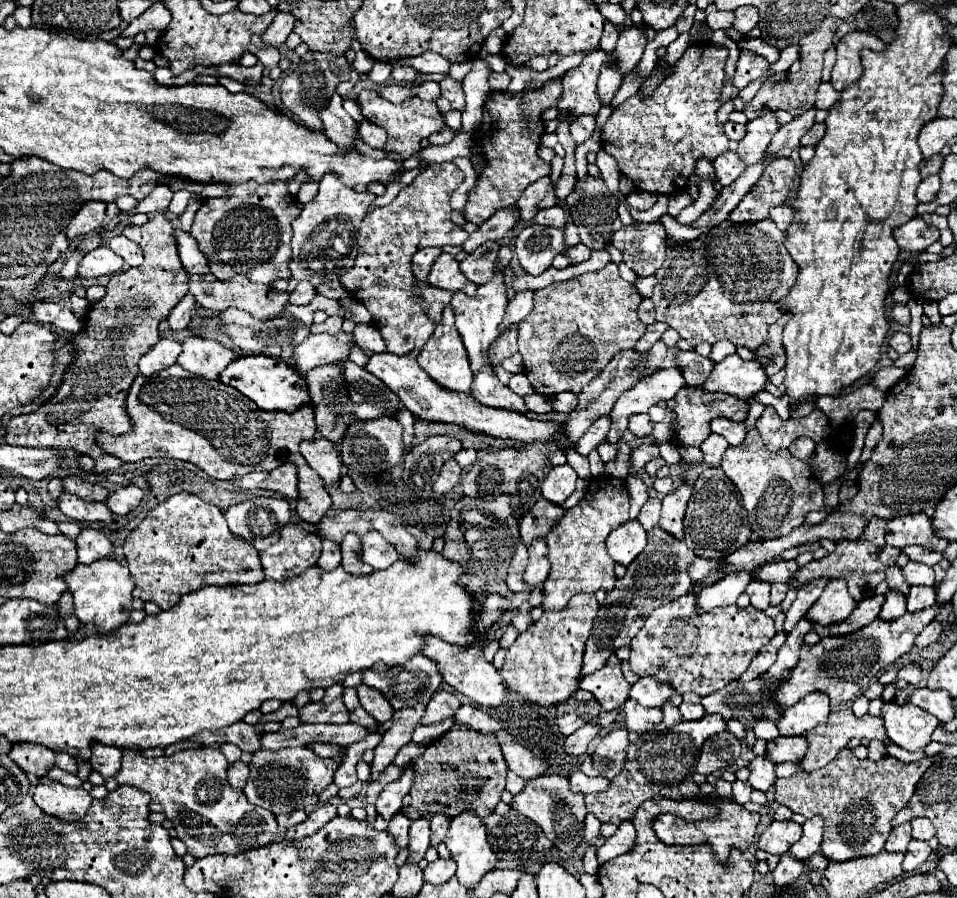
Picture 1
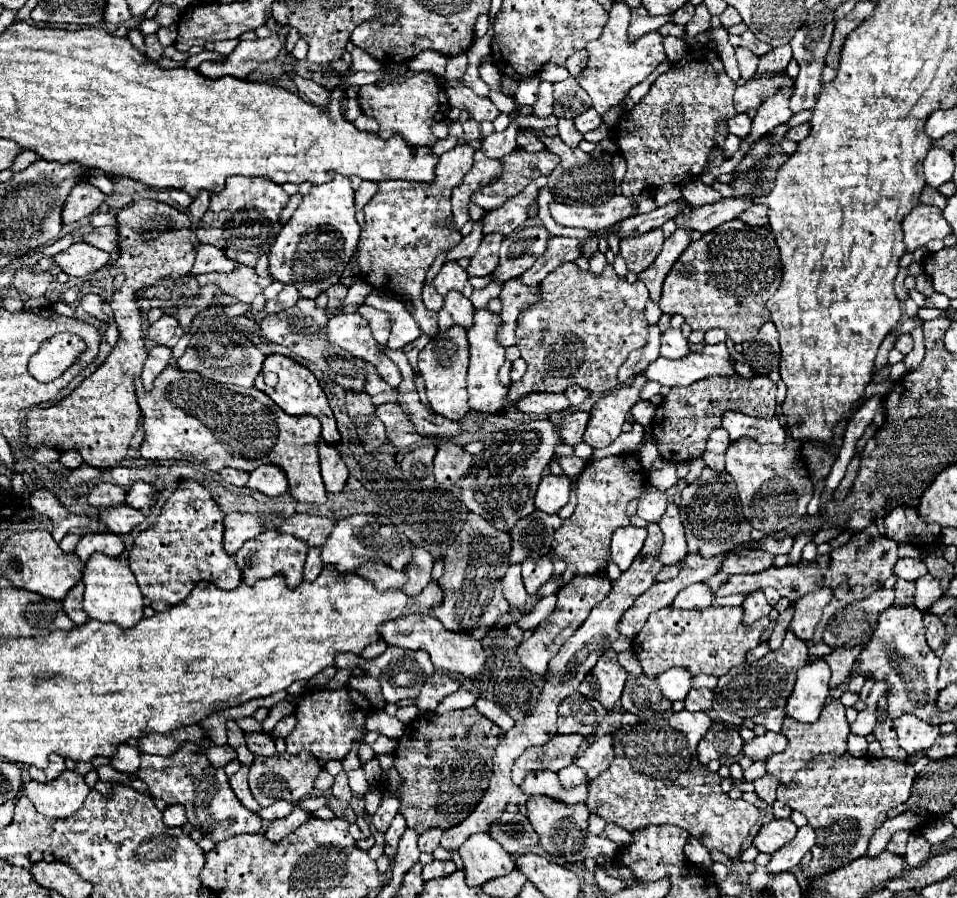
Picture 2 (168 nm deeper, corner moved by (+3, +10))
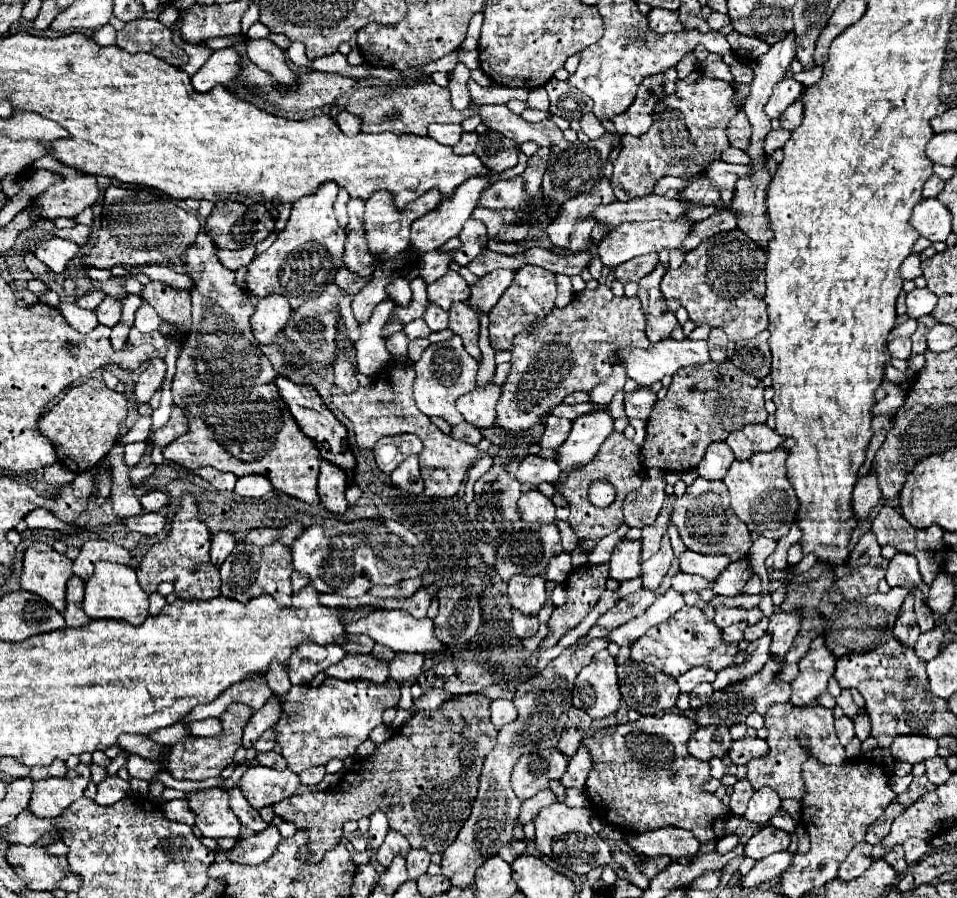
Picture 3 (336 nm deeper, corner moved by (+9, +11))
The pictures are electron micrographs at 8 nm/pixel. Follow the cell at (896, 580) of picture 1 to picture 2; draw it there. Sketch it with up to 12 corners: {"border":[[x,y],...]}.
{"border":[[896,579],[894,605],[912,603],[914,581]]}

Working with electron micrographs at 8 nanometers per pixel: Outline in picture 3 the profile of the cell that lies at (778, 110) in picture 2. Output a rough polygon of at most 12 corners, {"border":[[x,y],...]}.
{"border":[[784,78],[774,86],[766,104],[770,118],[780,114],[798,98],[804,88],[794,78]]}

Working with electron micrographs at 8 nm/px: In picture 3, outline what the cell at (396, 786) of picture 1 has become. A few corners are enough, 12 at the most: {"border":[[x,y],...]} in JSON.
{"border":[[386,814],[370,816],[368,846],[378,850],[388,832]]}

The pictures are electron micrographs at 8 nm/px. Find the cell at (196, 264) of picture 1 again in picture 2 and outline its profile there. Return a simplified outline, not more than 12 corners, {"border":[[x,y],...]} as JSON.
{"border":[[194,245],[192,275],[238,267],[212,245]]}

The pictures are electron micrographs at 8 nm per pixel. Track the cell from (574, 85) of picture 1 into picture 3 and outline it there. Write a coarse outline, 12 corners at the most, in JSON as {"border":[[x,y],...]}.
{"border":[[568,82],[544,88],[550,114],[572,122],[592,112],[592,100]]}

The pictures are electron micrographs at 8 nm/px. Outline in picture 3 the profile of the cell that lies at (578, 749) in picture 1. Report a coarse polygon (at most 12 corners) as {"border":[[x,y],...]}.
{"border":[[556,748],[522,756],[512,772],[520,800],[560,780],[568,760]]}

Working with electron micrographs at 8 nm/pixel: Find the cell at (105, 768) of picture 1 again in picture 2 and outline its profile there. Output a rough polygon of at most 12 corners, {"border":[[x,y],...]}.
{"border":[[118,745],[110,765],[122,773],[134,773],[140,767],[136,747]]}

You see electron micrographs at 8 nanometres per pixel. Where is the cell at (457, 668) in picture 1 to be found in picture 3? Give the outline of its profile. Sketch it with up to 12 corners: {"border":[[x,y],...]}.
{"border":[[376,610],[346,622],[348,634],[366,634],[394,652],[436,652],[430,618]]}

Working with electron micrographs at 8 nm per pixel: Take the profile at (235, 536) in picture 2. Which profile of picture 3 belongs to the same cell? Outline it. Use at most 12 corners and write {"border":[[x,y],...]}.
{"border":[[234,536],[212,538],[210,562],[220,566],[236,546]]}

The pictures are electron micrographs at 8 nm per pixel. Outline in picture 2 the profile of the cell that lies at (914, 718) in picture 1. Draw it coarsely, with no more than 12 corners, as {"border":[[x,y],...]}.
{"border":[[912,713],[894,719],[900,747],[910,755],[932,747],[940,735]]}

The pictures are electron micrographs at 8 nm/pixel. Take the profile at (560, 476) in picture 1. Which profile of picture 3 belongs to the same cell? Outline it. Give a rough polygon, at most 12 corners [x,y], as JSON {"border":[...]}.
{"border":[[540,490],[518,500],[520,518],[552,524],[556,508]]}

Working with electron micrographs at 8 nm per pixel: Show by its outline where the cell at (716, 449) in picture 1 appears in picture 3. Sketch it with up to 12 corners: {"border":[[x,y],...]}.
{"border":[[726,442],[712,444],[696,470],[722,480],[734,462]]}

